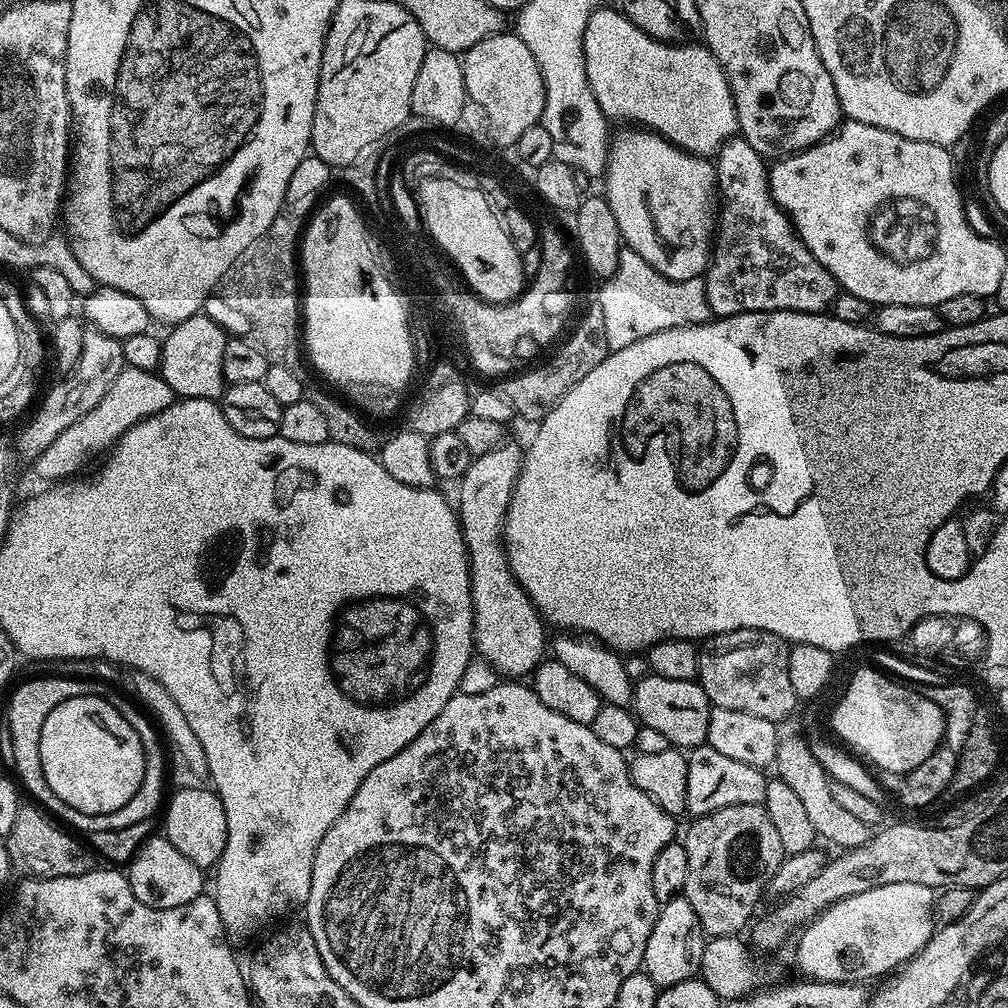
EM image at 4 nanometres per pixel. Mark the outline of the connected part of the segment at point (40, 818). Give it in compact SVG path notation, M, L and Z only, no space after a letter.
M24 802L21 803L18 815L14 817L14 826L6 837L8 859L11 860L13 869L17 873L24 872L20 874L37 880L70 878L78 874L86 874L94 867L94 861L92 861L94 856L87 847L84 849L75 838L77 839L71 831L61 827L43 807L32 802Z

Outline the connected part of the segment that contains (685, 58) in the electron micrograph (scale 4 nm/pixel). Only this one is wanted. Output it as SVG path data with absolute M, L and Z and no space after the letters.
M604 6L597 7L596 11L592 13L592 17L586 22L586 34L584 35L586 78L590 82L590 90L594 90L594 98L598 98L598 106L602 106L602 110L609 121L616 122L616 120L625 120L625 125L647 128L648 131L656 132L662 138L666 138L674 146L678 146L687 152L693 152L696 156L703 156L705 158L715 157L720 147L728 140L731 140L738 132L738 118L736 117L734 98L732 97L732 91L728 85L724 68L718 62L718 58L714 58L712 51L700 42L697 42L697 44L688 44L692 42L656 40L650 34L646 34L646 30L634 26L634 22L630 22L630 18L624 15L623 11L617 10L615 7L613 8L604 8Z

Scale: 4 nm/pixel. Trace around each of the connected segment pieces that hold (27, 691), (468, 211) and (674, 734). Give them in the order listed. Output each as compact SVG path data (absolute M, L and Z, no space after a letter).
M36 676L33 680L22 681L16 689L14 688L11 689L11 692L13 691L12 697L8 700L8 721L6 721L6 727L10 732L11 745L13 746L12 764L16 768L17 774L15 773L15 775L18 777L19 783L23 785L26 792L26 787L28 787L29 794L36 796L32 798L37 805L43 806L57 821L63 822L69 829L75 830L77 833L85 832L85 834L120 830L124 826L131 826L136 822L153 818L161 811L166 800L166 791L164 792L166 772L144 772L138 790L134 790L134 798L130 798L130 802L126 802L126 806L121 806L110 814L94 814L91 816L66 806L66 802L62 802L62 798L58 798L58 794L54 794L54 790L48 788L48 783L44 781L44 771L40 769L42 726L46 722L46 714L50 714L50 710L54 710L54 706L58 706L58 702L66 699L64 680L60 676Z
M422 179L418 187L418 205L423 227L434 241L435 247L458 269L463 283L481 299L493 304L504 306L515 301L526 287L526 272L524 276L524 264L520 261L523 260L522 254L516 249L514 242L510 242L493 201L485 194L478 194L474 187L459 187L449 180Z
M645 674L641 680L637 679L634 684L631 707L643 726L650 726L659 730L667 738L669 745L677 750L691 750L708 738L708 727L710 726L710 714L712 705L708 702L708 695L702 690L702 686L696 680L679 680Z

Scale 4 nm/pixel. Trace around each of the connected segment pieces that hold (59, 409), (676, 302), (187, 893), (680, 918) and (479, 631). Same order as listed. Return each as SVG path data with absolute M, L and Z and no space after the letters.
M91 326L87 327L83 334L80 359L72 371L65 375L67 377L47 392L34 420L27 424L17 438L16 446L14 445L17 457L24 458L27 462L33 462L40 457L63 430L90 412L100 402L106 390L110 388L110 384L125 366L122 342L102 334Z
M631 250L621 251L617 272L600 285L602 286L598 303L602 318L606 322L606 342L613 352L630 346L630 342L650 338L650 334L658 334L662 330L687 324L702 324L712 316L710 306L706 302L703 279L666 278L658 274L658 270L654 270L654 266L646 262L646 258Z
M163 835L149 836L136 854L126 864L126 875L130 882L130 890L134 890L134 898L151 908L173 908L186 906L194 898L205 891L205 869L194 866L190 858L185 858Z
M683 895L675 896L661 907L654 922L654 930L650 930L643 971L648 972L660 988L669 988L678 982L691 980L699 973L705 943L706 933L700 925L698 914L694 914L694 906L690 906L690 902Z
M511 442L500 444L494 450L475 457L458 482L458 515L464 544L468 548L472 613L475 615L473 647L481 659L506 678L531 675L543 661L548 646L543 619L514 578L508 565L508 553L504 550L504 516L508 513L512 491L524 465L524 453L523 447Z

